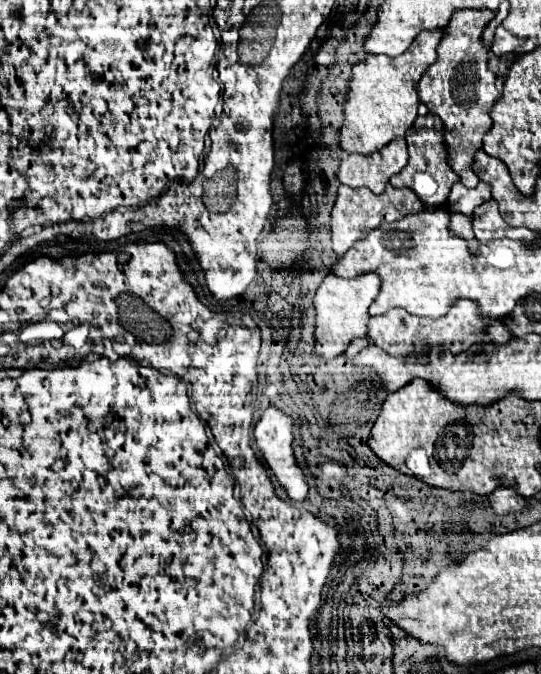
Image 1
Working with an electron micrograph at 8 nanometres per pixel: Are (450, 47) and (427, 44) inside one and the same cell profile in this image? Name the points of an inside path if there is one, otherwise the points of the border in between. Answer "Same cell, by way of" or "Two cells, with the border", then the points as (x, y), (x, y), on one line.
Two cells, with the border (418, 83), (426, 74), (427, 68), (430, 68), (430, 65), (434, 64), (435, 60), (438, 60), (437, 50), (438, 45), (442, 42), (443, 32)

